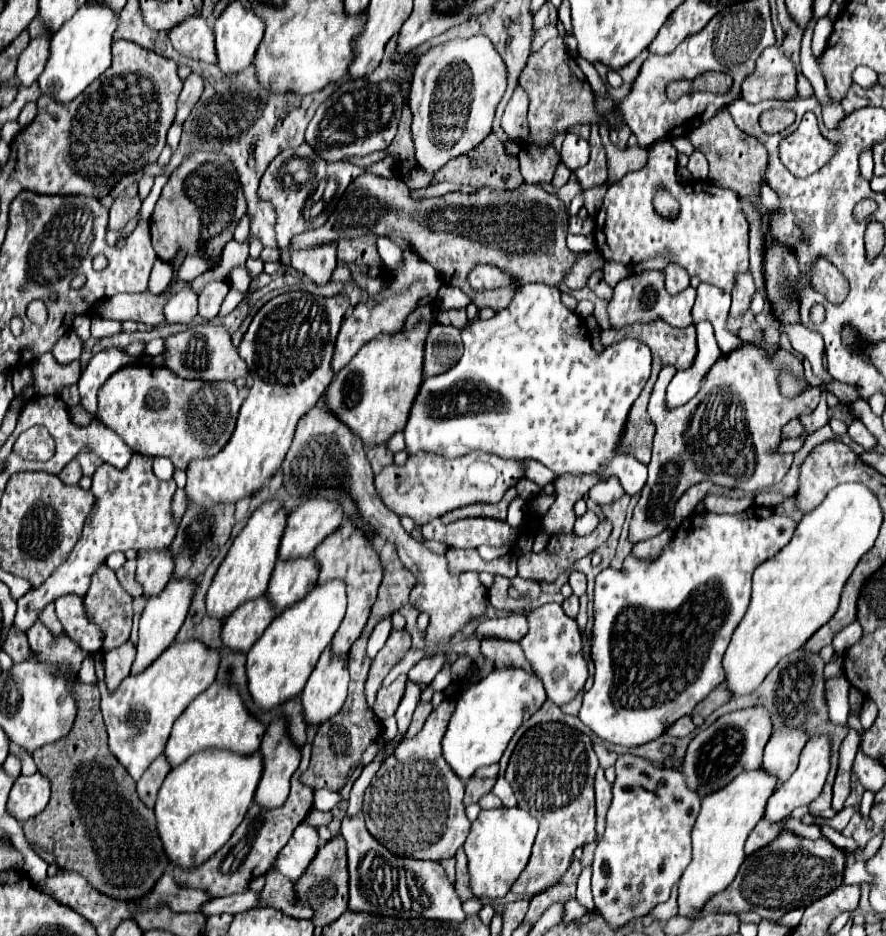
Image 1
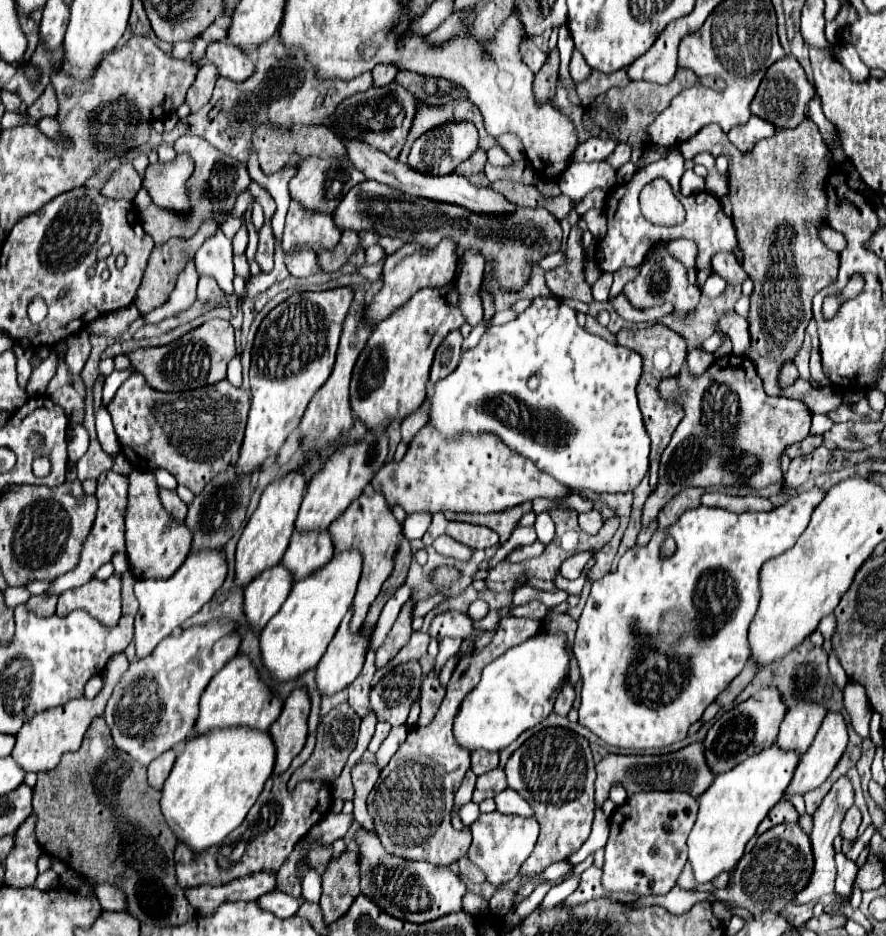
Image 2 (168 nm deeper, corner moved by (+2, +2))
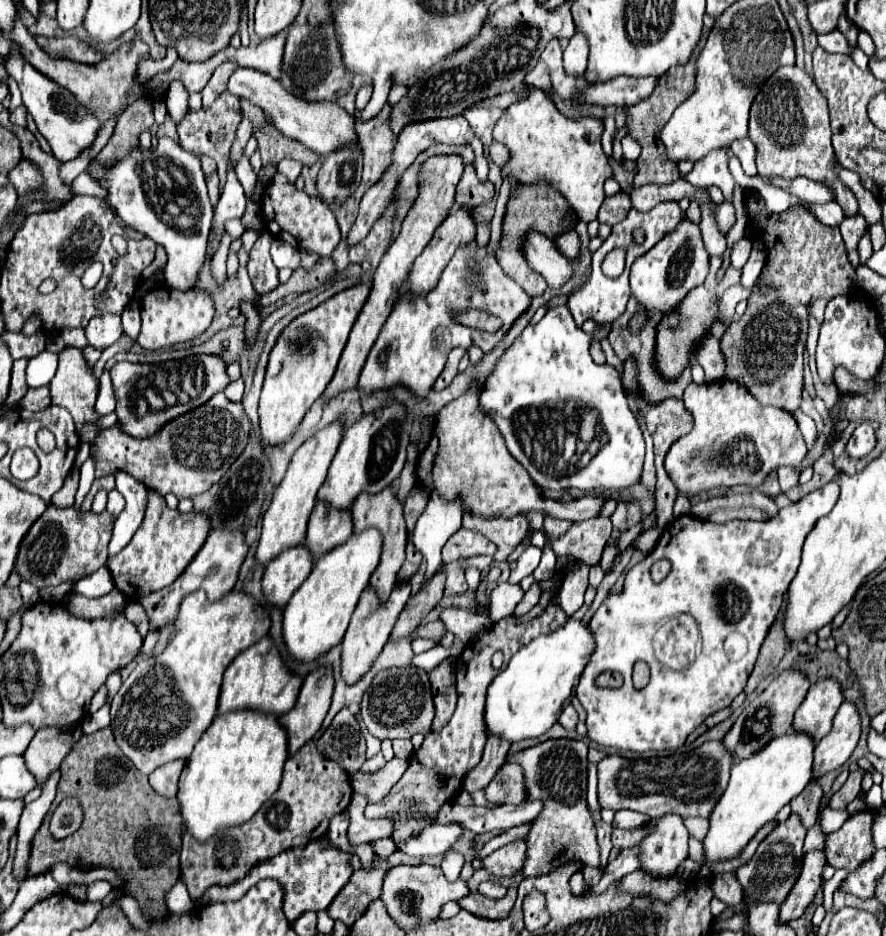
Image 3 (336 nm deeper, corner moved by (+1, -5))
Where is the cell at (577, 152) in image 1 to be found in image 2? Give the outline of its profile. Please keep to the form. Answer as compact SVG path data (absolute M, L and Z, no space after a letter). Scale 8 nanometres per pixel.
M592 137L590 141L584 141L578 145L574 159L576 161L602 161L616 149L616 145L618 145L618 141L612 137L608 137L608 139Z

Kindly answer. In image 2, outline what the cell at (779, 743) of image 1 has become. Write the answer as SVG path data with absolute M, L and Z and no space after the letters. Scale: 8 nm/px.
M812 701L796 703L792 709L788 709L776 743L782 749L798 749L798 753L804 755L814 741L826 713L828 709L824 709L824 705L812 705Z

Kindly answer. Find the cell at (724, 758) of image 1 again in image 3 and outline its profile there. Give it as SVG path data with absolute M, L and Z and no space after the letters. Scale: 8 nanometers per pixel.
M785 670L771 680L771 684L739 714L731 730L723 738L723 746L733 754L733 762L743 760L765 748L773 738L779 738L791 730L791 720L799 704L809 690L809 682L797 670Z

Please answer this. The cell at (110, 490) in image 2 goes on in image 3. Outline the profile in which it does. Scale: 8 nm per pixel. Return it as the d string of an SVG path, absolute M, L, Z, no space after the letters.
M113 488L113 490L109 490L109 500L107 500L107 512L113 516L113 518L117 518L119 514L121 514L121 510L123 510L123 496Z

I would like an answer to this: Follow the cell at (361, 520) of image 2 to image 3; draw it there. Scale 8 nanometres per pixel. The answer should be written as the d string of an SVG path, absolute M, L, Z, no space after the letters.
M385 488L385 492L377 492L373 496L365 496L365 492L361 496L357 496L357 500L353 502L351 508L351 516L353 516L353 530L355 532L363 532L367 526L377 528L383 536L383 552L381 552L381 562L377 566L377 570L373 572L371 580L369 580L369 588L375 590L377 598L381 602L385 602L397 582L397 572L405 560L405 542L407 542L407 530L405 530L405 520L403 520L403 506L399 504L399 500L395 498L391 488Z

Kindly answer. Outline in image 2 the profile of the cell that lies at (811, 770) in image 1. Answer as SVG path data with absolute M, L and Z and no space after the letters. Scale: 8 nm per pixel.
M828 713L816 739L812 741L808 751L800 757L794 779L786 789L786 795L794 793L804 795L806 791L822 785L836 767L842 753L846 751L846 745L848 745L848 729L844 717L840 713Z

